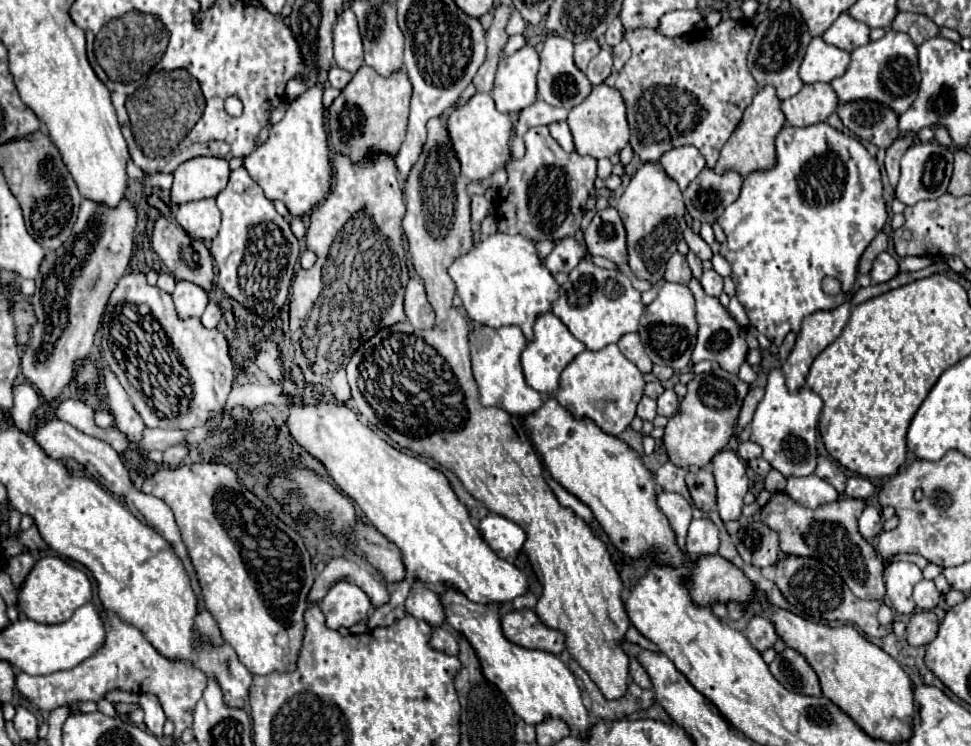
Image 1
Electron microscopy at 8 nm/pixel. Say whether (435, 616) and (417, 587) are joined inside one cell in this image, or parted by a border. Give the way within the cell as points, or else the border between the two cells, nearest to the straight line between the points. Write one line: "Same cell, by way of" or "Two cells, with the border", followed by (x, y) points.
Same cell, by way of (420, 602)

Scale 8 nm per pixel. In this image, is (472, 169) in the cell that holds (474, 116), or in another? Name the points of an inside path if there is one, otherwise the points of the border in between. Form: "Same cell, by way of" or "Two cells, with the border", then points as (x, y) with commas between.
Same cell, by way of (481, 142)

